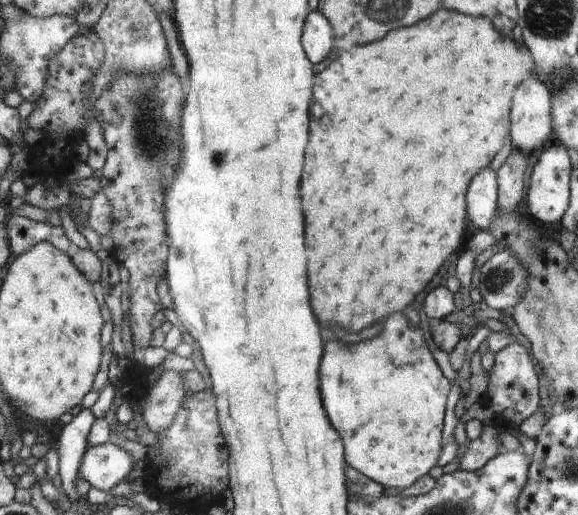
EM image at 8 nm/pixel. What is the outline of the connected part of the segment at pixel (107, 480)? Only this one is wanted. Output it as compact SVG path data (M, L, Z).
M107 443L88 447L78 473L91 487L109 492L112 487L125 481L134 464L124 449Z

